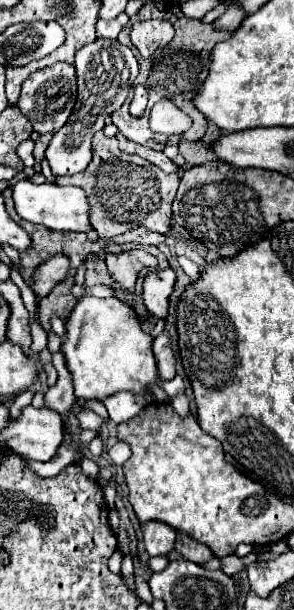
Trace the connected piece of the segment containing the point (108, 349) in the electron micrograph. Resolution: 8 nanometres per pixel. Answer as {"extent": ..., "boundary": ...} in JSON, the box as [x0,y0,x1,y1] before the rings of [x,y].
{"extent":[62,297,160,401],"boundary":[[[80,297],[72,315],[66,319],[66,339],[62,343],[62,353],[66,355],[68,369],[74,379],[74,395],[80,401],[104,401],[108,395],[118,391],[132,391],[136,395],[152,395],[150,387],[160,381],[156,357],[152,353],[152,335],[140,327],[140,319],[136,311],[122,303],[116,297],[98,299],[98,297]]]}

